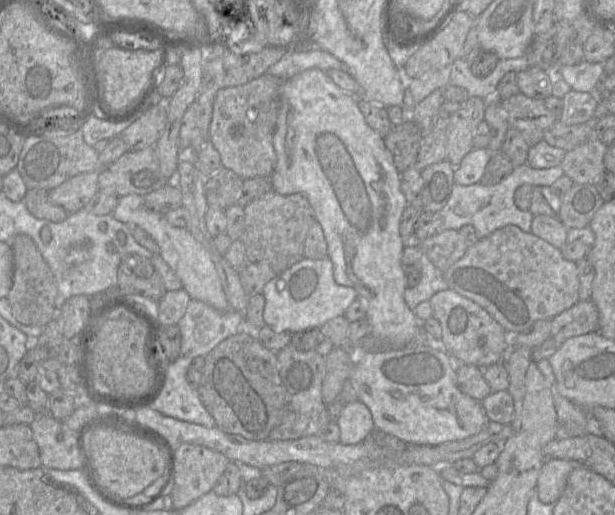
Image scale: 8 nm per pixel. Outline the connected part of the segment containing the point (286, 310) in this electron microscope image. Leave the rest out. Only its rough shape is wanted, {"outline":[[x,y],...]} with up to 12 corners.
{"outline":[[329,257],[304,258],[263,288],[265,325],[292,334],[358,297]]}

